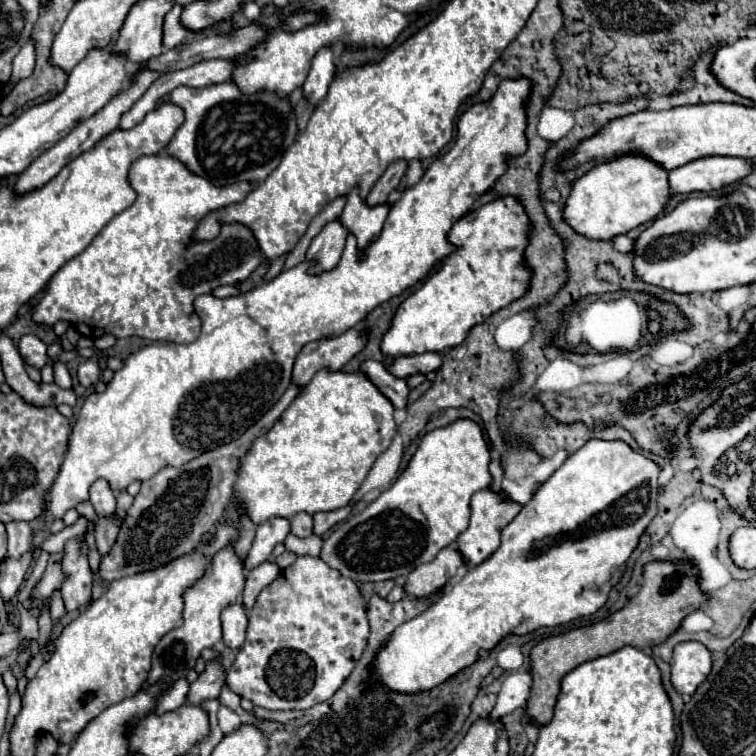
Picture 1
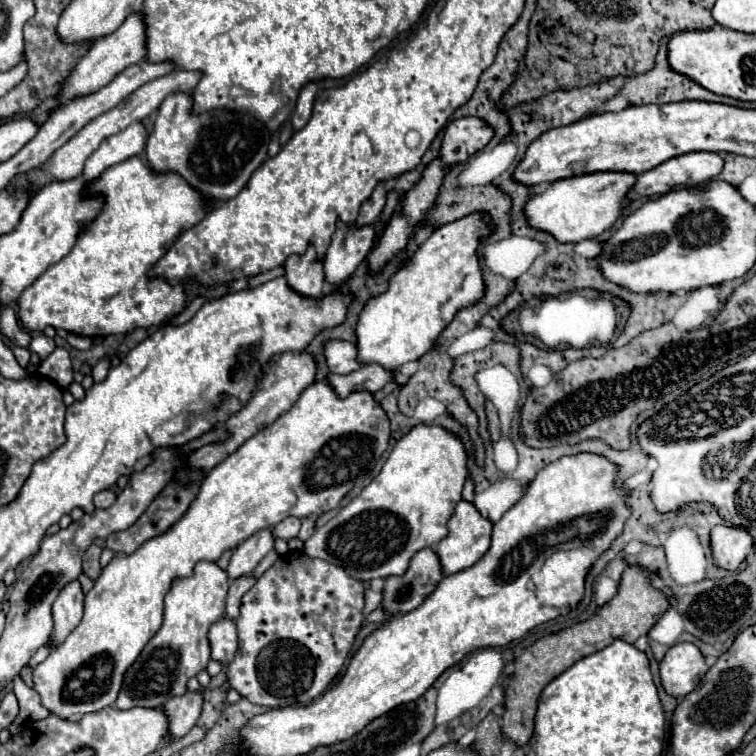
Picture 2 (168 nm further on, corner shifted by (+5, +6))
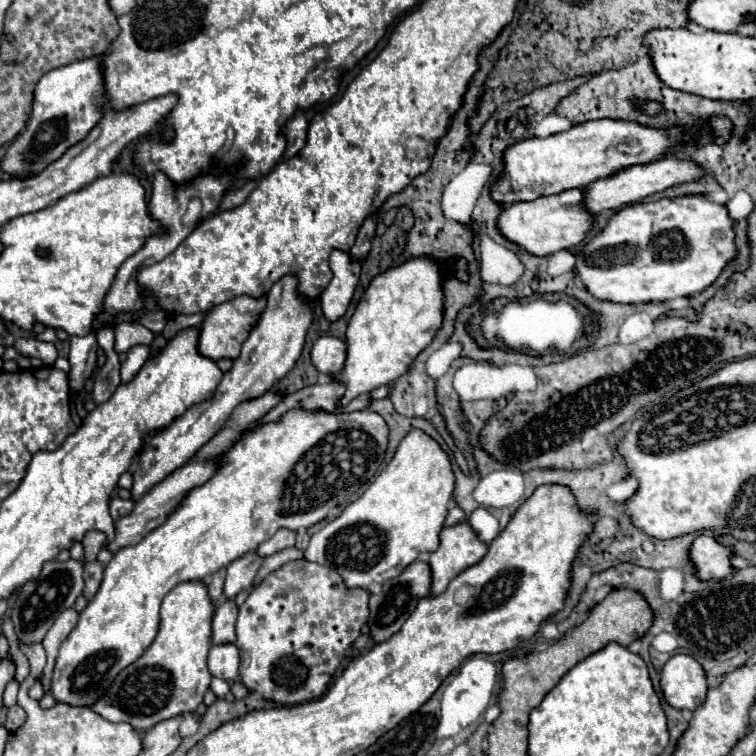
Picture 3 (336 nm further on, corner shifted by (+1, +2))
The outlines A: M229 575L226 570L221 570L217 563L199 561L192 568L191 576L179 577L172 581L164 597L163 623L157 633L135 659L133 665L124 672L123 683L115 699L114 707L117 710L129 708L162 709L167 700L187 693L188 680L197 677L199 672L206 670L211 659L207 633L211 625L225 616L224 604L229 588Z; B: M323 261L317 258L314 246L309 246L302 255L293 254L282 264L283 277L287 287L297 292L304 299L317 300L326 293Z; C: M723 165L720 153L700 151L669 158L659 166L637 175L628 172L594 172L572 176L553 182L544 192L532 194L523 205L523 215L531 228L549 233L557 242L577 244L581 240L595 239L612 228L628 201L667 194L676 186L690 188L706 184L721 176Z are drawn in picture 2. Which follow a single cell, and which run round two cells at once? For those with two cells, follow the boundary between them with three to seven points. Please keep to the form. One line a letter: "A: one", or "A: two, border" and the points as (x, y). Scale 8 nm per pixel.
A: one
B: one
C: two, border (636, 175), (631, 186), (624, 193), (624, 198), (627, 201)

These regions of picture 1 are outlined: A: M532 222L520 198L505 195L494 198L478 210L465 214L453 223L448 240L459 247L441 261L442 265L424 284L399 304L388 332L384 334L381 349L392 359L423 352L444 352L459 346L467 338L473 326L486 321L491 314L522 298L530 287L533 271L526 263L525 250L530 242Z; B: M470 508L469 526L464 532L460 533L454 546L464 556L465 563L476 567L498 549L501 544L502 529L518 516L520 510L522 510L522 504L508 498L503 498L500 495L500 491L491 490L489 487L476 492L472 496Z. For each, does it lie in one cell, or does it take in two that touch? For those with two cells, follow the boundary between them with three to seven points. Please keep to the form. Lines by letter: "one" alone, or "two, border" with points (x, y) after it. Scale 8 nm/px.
A: one
B: one

